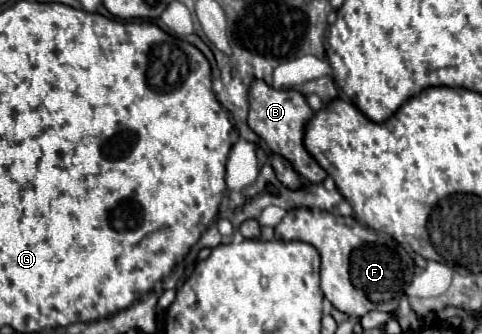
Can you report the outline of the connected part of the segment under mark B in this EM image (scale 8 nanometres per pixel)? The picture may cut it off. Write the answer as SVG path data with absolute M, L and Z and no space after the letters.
M253 81L249 88L249 127L253 133L257 133L267 147L285 157L293 169L309 183L323 183L327 177L325 169L309 155L309 151L303 145L305 137L305 125L313 117L313 109L309 107L305 95L301 95L295 89L273 89L265 81Z

